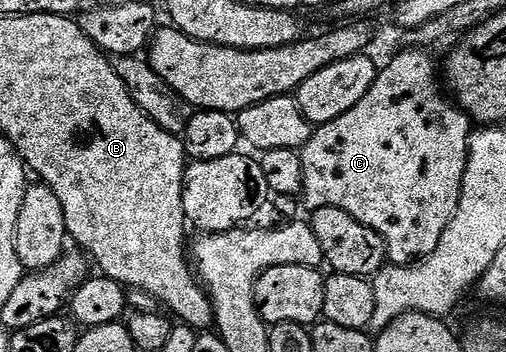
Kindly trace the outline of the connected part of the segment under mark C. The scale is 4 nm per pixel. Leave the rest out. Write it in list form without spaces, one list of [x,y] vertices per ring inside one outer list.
[[[419,47],[399,50],[384,68],[382,65],[376,71],[369,94],[365,94],[353,110],[345,110],[341,118],[318,125],[301,150],[302,199],[307,199],[315,208],[326,204],[337,206],[353,214],[357,222],[377,230],[387,243],[387,258],[393,264],[409,264],[437,250],[445,226],[449,226],[453,214],[457,214],[467,165],[467,144],[471,141],[473,121],[445,95],[440,69],[439,72],[435,69],[435,60],[430,55],[430,51]]]

